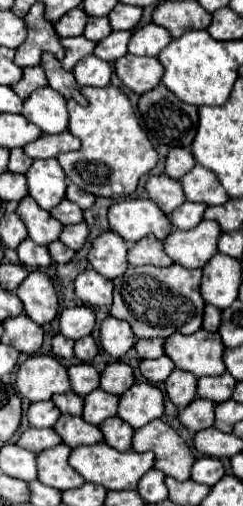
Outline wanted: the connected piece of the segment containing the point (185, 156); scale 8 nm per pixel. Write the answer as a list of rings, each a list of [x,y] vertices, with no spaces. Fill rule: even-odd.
[[[174,147],[168,157],[166,157],[166,163],[164,163],[164,173],[172,179],[182,179],[192,167],[196,165],[192,153],[188,149],[182,149],[182,147]]]

